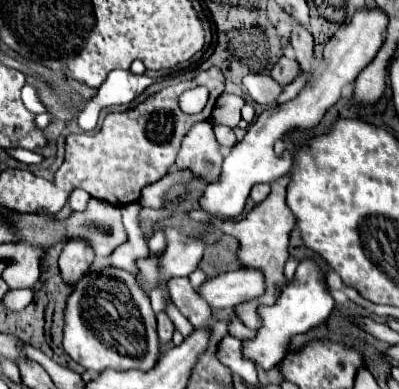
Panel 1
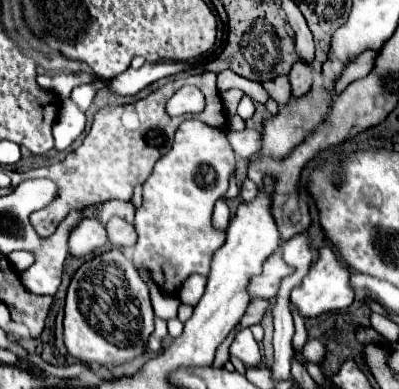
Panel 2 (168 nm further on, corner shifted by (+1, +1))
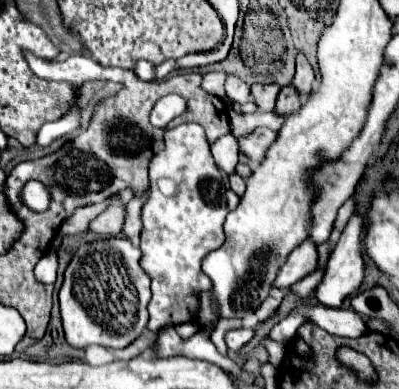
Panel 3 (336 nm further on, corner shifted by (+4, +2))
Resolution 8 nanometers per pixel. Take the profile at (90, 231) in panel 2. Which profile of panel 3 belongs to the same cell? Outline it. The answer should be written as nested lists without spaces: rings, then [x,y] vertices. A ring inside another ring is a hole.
[[[112,196],[106,210],[90,224],[90,230],[104,234],[106,238],[118,236],[124,226],[124,216],[126,216],[126,204],[118,196]]]

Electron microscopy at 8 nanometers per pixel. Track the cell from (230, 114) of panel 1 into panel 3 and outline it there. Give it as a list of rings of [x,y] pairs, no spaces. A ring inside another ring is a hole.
[[[228,76],[226,78],[226,96],[236,102],[236,104],[246,104],[250,98],[250,86],[244,84],[240,78],[236,76]]]

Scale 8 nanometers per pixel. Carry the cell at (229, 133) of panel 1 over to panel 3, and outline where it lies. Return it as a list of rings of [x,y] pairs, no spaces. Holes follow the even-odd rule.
[[[256,128],[250,136],[240,138],[240,152],[252,162],[252,164],[260,164],[260,160],[264,160],[268,148],[274,144],[278,132],[268,130],[268,128]]]

